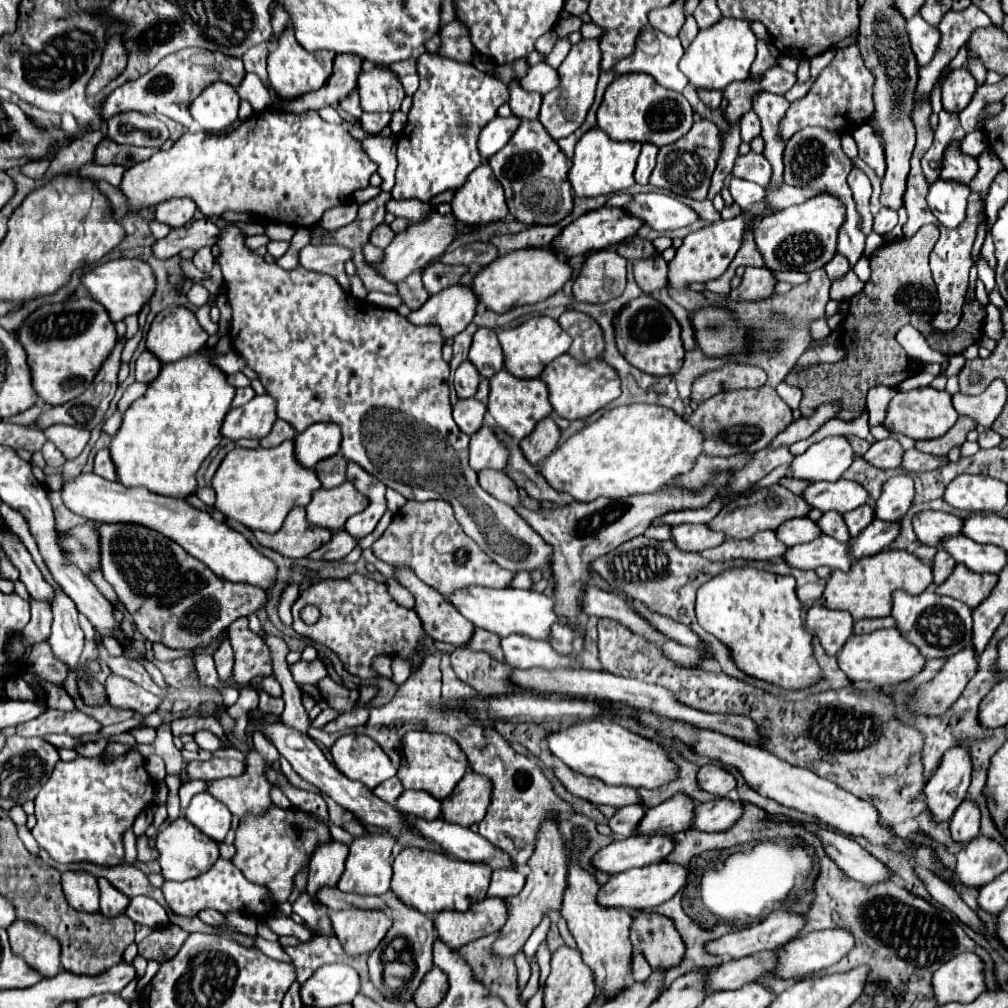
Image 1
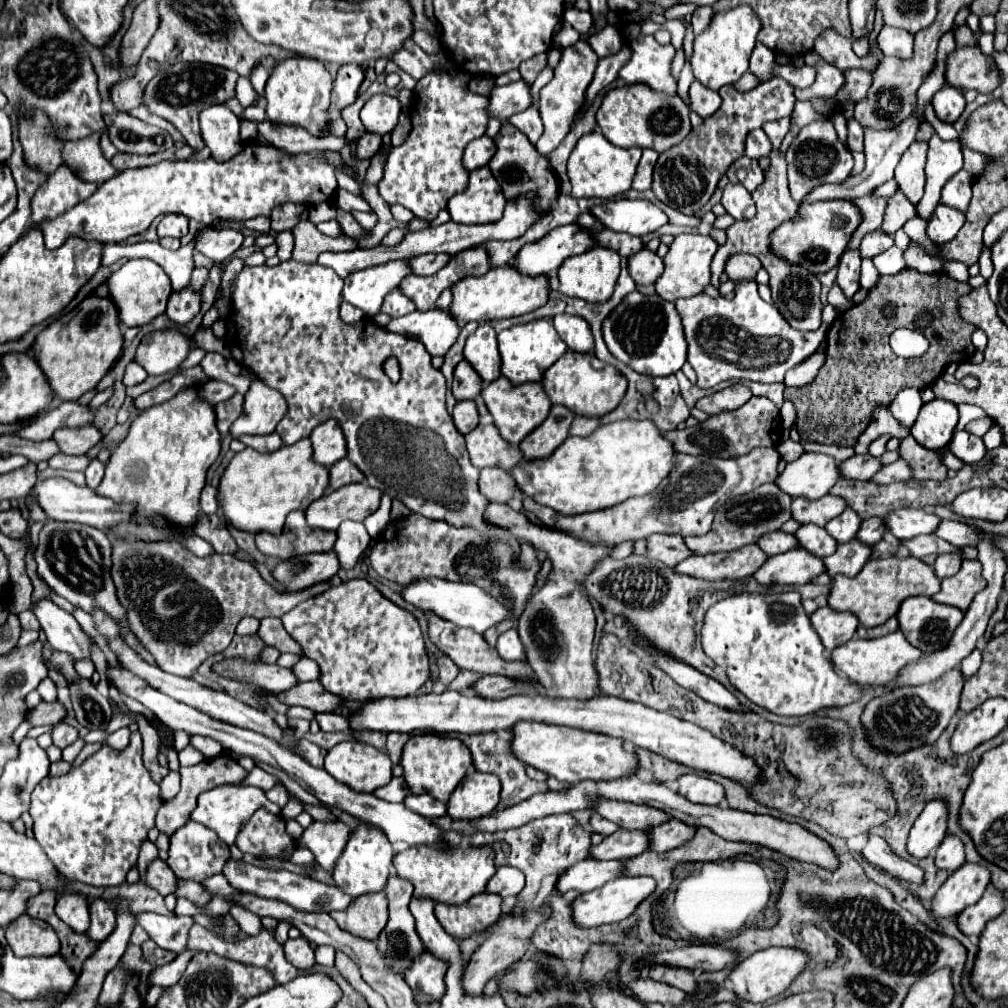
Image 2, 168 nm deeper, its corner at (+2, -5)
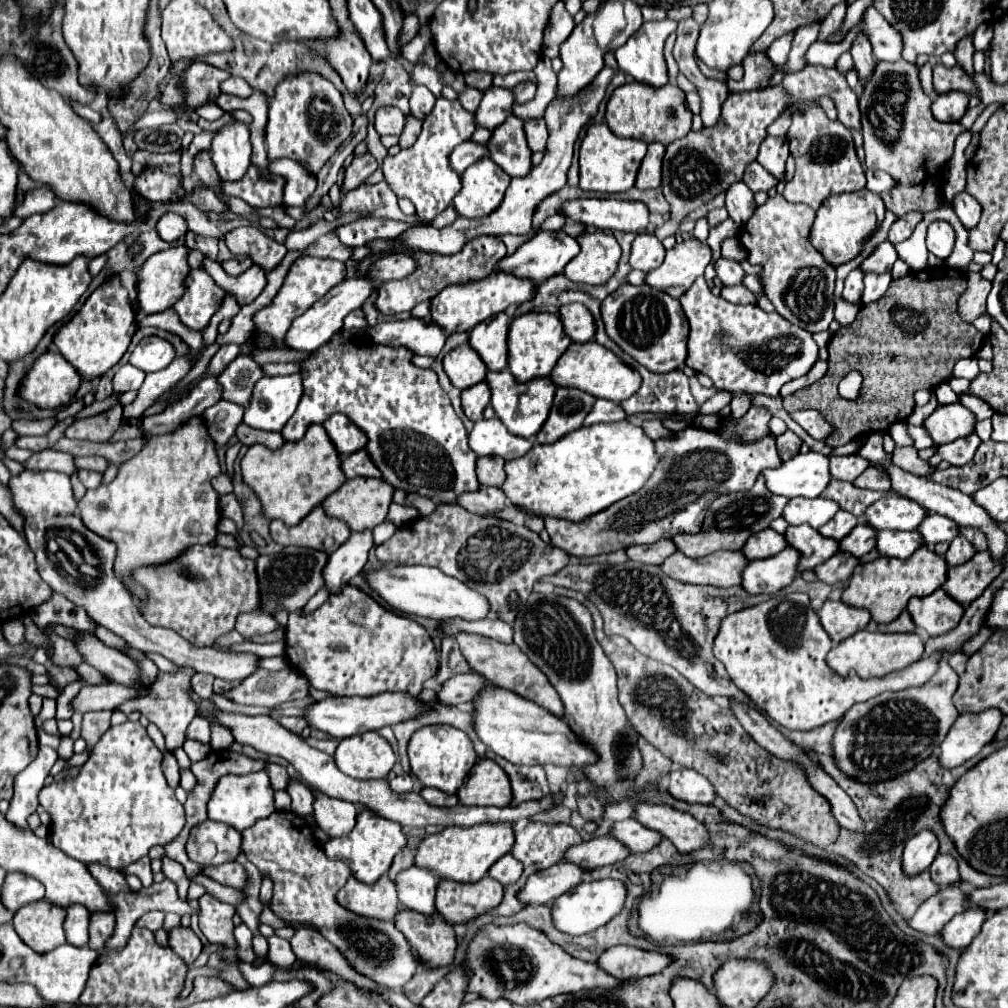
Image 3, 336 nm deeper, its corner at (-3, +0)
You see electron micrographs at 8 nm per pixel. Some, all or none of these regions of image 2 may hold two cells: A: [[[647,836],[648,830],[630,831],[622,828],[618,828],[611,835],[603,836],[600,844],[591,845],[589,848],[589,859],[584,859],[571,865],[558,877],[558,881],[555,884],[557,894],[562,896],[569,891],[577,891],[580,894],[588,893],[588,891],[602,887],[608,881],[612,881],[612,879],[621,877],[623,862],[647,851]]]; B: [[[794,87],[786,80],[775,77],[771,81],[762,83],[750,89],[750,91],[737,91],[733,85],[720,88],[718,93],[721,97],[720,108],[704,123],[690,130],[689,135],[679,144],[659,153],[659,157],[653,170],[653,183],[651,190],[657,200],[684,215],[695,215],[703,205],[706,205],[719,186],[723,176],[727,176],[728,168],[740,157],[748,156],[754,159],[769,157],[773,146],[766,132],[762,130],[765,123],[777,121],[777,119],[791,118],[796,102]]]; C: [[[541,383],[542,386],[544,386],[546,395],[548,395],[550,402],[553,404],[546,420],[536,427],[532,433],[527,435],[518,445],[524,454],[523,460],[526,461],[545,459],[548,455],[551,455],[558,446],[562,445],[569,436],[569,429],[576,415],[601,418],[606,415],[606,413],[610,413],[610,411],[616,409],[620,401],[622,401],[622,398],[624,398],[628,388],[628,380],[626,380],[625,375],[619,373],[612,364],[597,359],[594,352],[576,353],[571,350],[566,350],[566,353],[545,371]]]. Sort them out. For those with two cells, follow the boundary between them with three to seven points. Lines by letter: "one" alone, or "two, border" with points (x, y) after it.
A: two, border (589, 858), (595, 858), (598, 861), (609, 859), (623, 861)
B: two, border (761, 128), (754, 128), (746, 136), (744, 144), (745, 155)
C: two, border (553, 404), (563, 404), (575, 415)

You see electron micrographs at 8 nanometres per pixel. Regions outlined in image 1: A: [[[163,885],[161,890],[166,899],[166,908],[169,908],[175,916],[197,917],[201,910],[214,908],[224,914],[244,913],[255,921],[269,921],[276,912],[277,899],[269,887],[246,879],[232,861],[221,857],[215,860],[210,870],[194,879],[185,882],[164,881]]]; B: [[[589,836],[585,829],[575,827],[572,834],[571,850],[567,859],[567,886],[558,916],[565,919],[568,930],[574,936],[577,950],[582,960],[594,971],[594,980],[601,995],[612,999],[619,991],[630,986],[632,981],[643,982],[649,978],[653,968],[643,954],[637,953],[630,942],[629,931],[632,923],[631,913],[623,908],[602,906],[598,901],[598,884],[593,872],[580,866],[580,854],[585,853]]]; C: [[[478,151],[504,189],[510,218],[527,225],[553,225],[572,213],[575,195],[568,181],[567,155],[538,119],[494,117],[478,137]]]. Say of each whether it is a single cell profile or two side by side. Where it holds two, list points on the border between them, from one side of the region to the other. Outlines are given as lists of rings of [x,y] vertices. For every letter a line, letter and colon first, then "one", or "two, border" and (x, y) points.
A: one
B: two, border (636, 952), (631, 956), (629, 965), (633, 980)
C: two, border (522, 119), (507, 143), (487, 160)

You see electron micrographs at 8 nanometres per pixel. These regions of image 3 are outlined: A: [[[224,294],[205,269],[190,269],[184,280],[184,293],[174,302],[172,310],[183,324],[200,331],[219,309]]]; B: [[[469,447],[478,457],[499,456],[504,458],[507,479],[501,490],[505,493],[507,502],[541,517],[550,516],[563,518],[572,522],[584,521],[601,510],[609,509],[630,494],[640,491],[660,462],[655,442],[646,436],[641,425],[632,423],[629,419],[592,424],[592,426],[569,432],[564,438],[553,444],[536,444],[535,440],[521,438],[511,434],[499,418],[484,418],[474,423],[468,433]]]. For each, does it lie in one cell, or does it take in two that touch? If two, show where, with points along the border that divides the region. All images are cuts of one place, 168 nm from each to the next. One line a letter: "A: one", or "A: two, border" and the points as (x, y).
A: one
B: two, border (534, 442), (526, 453), (506, 461)

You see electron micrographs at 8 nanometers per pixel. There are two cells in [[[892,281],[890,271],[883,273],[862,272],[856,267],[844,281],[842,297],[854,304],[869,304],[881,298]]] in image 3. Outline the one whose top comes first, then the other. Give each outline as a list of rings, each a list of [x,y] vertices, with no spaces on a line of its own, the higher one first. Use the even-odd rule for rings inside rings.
[[[856,267],[849,272],[849,275],[844,281],[842,297],[845,301],[861,304],[863,292],[864,272],[860,270],[860,267]]]
[[[890,271],[864,273],[864,292],[861,304],[869,304],[881,298],[885,294],[885,291],[889,289],[891,281],[892,274],[890,274]]]

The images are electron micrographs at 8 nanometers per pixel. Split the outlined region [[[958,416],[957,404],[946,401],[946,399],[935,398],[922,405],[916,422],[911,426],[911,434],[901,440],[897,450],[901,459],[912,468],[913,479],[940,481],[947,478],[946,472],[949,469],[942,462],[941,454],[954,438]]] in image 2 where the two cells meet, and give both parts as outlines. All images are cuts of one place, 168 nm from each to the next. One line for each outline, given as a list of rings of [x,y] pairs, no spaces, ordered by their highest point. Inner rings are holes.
[[[935,398],[922,405],[911,434],[920,446],[931,451],[945,451],[956,432],[958,408],[946,399]]]
[[[912,434],[901,441],[897,451],[901,459],[912,468],[913,479],[940,481],[947,478],[946,472],[949,469],[941,460],[942,452],[931,451],[920,446]]]

